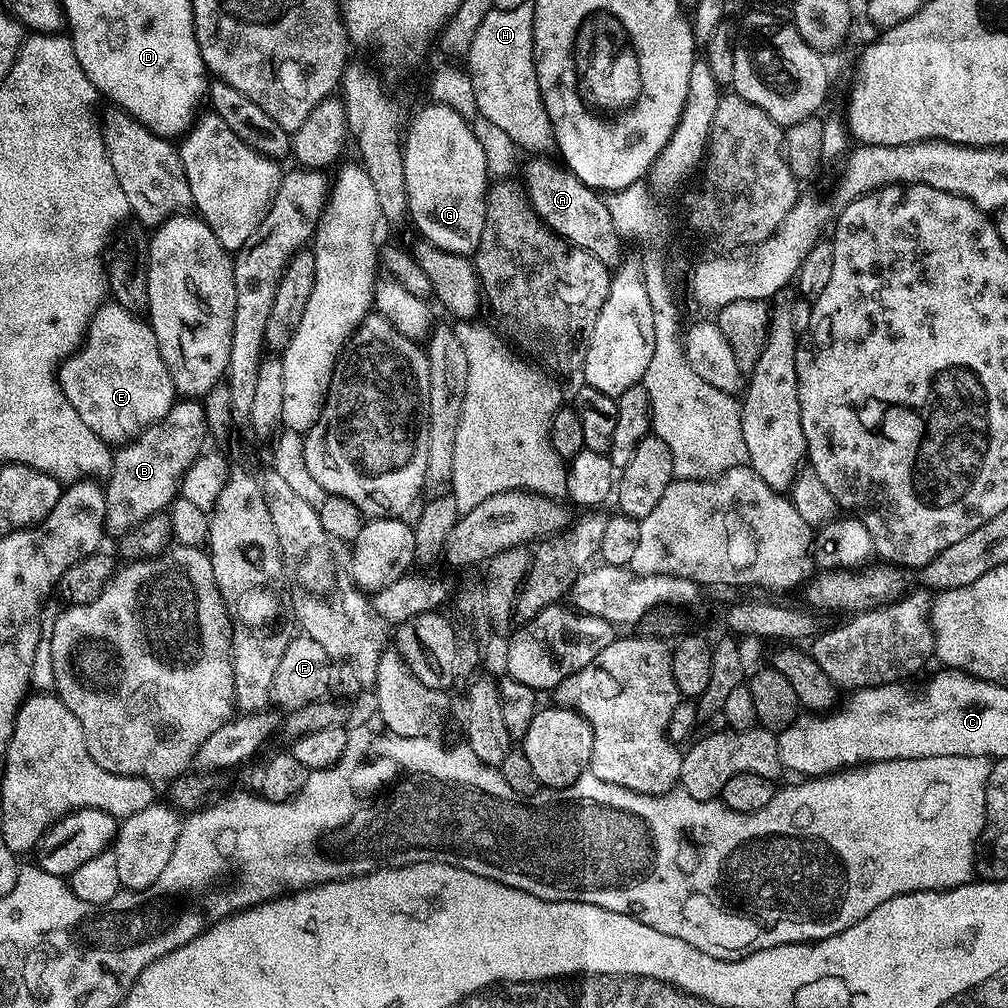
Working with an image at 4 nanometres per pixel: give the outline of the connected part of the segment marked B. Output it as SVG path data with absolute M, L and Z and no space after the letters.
M180 398L172 405L172 408L158 423L151 424L141 436L119 445L115 449L112 458L112 470L106 477L106 502L107 531L119 534L138 526L142 518L150 518L150 514L158 514L165 511L176 499L182 478L186 470L205 451L204 439L209 439L206 410L203 403L196 398Z

